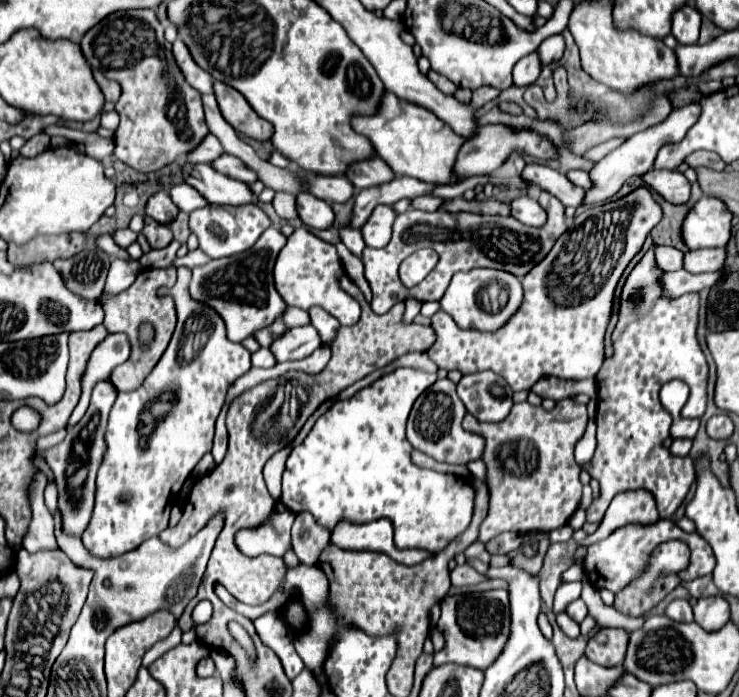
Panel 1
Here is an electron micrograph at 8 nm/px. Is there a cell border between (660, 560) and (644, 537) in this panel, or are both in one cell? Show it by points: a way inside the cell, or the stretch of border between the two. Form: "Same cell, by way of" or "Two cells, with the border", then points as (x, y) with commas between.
Two cells, with the border (614, 594), (622, 591), (623, 587), (626, 587), (644, 570), (648, 564), (649, 555), (661, 543), (681, 540), (688, 545)

